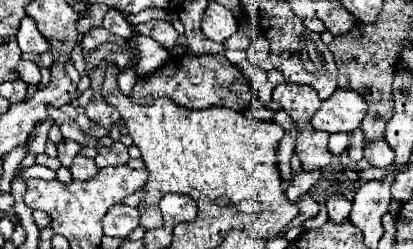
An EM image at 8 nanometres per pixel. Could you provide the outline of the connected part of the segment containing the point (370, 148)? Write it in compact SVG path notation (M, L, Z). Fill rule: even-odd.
M379 138L379 140L373 140L373 142L365 142L365 160L371 164L371 166L377 166L377 168L385 168L389 164L393 164L393 150L389 148L389 144Z

